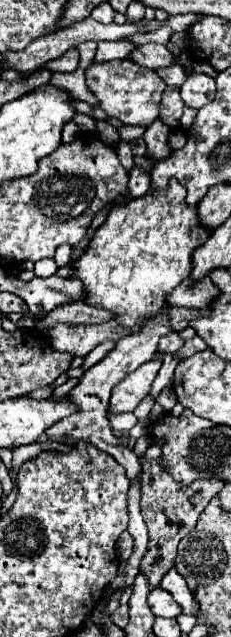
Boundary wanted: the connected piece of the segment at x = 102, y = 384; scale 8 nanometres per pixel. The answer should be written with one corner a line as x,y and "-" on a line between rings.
164,306
154,318
150,318
148,322
142,324
142,328
134,334
128,334
124,338
120,338
114,346
114,350
110,350
106,354
104,360
100,360
98,364
94,364
92,368
88,368
80,382
70,390
70,394
66,396
70,402
74,402
78,406
78,410
74,414
70,414
68,418
62,418
58,422
58,428
60,428
60,442
66,442
66,444
74,444
78,440
82,442
90,442
94,444
96,448
100,448
102,452
110,454
112,458
118,460
118,464
122,464
126,468
126,474
130,480
134,480
138,474
140,474
140,460
138,456
128,450
124,444
120,444
120,440
114,438
112,434
112,428
110,428
110,422
108,422
108,402
110,402
110,394
112,394
112,388
126,376
130,374
134,368
142,366
144,362
152,360
154,354
158,352
158,342
162,336
170,334
172,332
172,326
170,326
170,316
168,316
168,308

